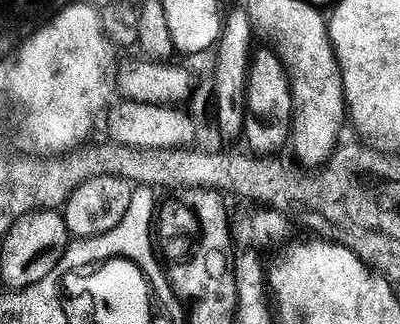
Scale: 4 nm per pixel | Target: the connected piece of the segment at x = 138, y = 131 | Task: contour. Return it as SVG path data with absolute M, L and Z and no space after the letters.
M131 101L122 102L120 107L121 111L114 110L112 112L114 115L109 125L108 138L112 142L137 148L161 150L190 147L207 154L221 152L225 149L225 138L216 124L210 123L209 125L203 118L195 115L190 116L183 112L183 109Z

